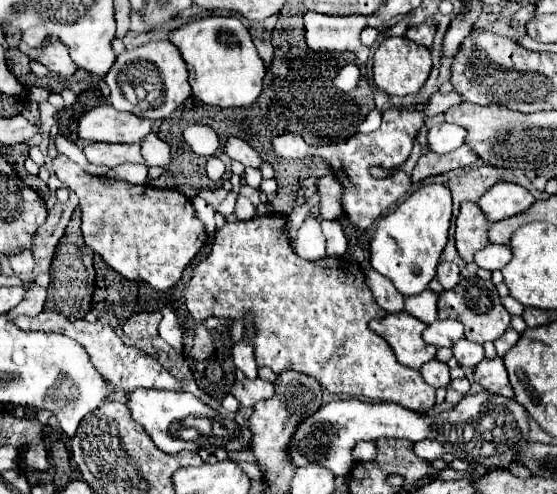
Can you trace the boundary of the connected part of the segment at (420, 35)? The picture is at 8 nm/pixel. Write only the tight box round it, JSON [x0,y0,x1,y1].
[405,24,433,46]

